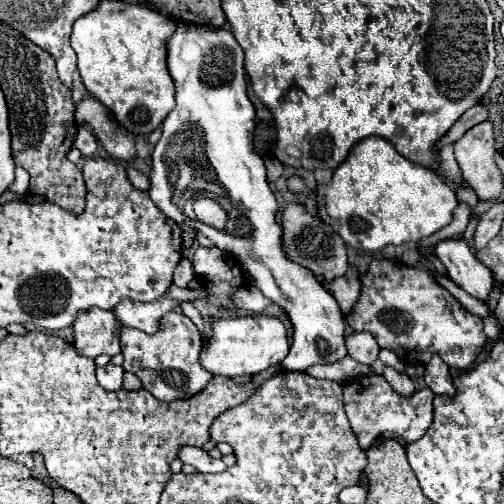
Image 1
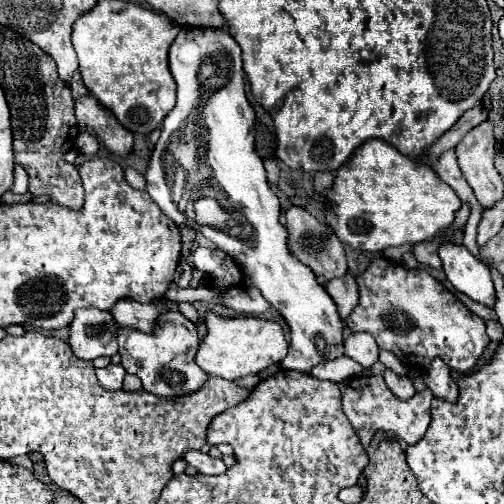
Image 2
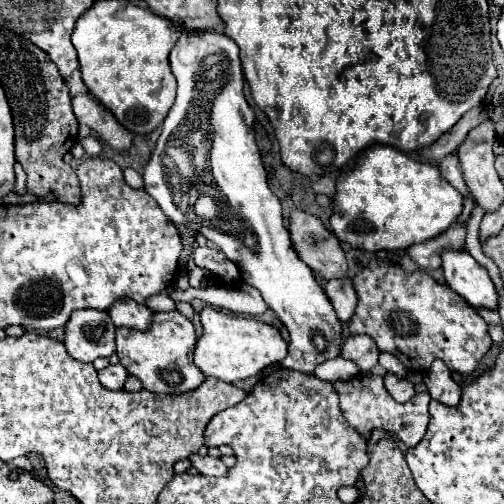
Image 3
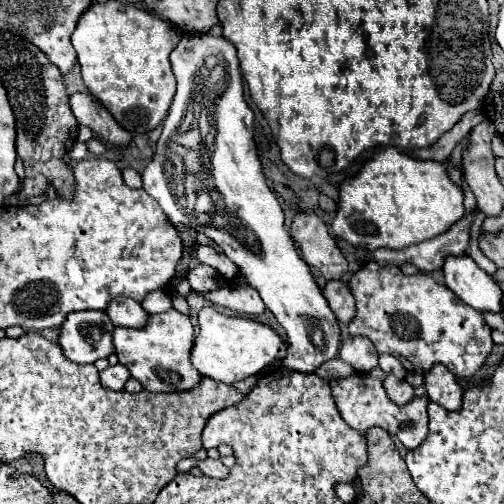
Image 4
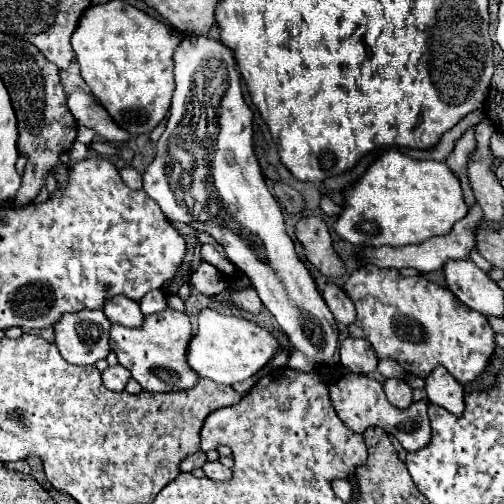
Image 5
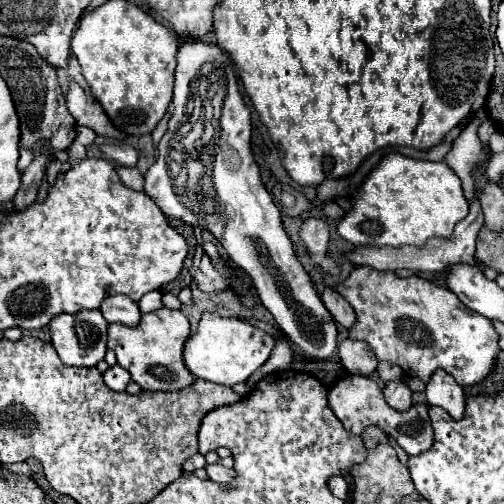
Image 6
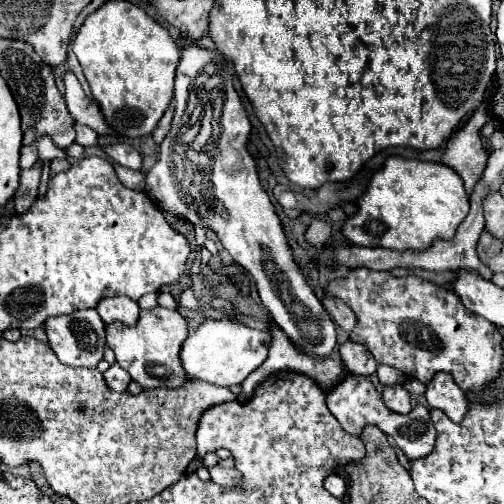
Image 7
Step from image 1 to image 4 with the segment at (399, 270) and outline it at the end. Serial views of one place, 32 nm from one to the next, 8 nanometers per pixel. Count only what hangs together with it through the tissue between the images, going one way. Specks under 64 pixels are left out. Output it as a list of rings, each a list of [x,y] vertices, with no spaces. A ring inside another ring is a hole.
[[[368,262],[348,280],[356,300],[356,318],[348,324],[352,336],[368,336],[378,354],[396,356],[408,372],[426,374],[434,364],[444,364],[456,378],[470,380],[492,352],[492,328],[484,316],[456,300],[456,294],[418,272],[404,276],[398,266]]]

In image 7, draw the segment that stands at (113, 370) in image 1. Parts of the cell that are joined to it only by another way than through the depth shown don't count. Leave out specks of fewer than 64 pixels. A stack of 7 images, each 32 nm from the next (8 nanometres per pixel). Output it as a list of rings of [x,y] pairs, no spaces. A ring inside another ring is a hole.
[[[112,364],[106,372],[104,372],[104,380],[106,384],[114,390],[114,392],[126,392],[128,384],[130,384],[130,376],[128,372],[120,366],[120,364]]]

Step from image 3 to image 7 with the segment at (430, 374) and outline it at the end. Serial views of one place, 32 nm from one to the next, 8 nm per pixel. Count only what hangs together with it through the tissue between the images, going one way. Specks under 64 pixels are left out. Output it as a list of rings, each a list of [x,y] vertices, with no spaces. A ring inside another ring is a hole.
[[[438,372],[432,378],[432,382],[428,384],[426,400],[428,400],[430,408],[442,410],[456,424],[462,422],[464,416],[468,414],[468,400],[466,400],[464,392],[444,372]]]

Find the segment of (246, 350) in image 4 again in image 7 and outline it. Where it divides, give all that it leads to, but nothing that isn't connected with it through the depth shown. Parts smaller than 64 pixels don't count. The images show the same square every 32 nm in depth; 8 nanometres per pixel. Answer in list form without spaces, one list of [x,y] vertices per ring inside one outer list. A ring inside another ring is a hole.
[[[206,320],[200,328],[190,334],[180,350],[180,360],[190,380],[202,380],[216,386],[236,386],[246,380],[268,356],[270,334],[248,328],[236,320]]]

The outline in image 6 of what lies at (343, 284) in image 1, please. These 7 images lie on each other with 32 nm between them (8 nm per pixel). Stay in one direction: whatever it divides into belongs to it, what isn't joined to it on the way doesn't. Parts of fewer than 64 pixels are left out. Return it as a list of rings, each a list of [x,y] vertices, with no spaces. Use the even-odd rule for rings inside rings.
[[[326,288],[324,294],[322,294],[322,302],[324,306],[328,308],[328,312],[332,314],[332,318],[344,326],[346,330],[350,330],[356,322],[356,314],[352,312],[352,306],[342,298],[342,296],[336,296],[336,292],[332,292],[332,288]]]

